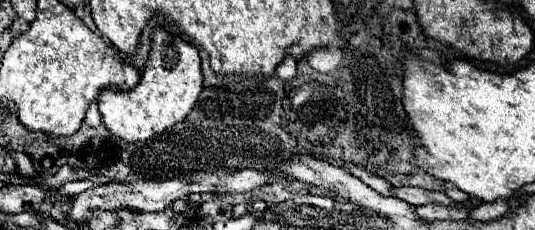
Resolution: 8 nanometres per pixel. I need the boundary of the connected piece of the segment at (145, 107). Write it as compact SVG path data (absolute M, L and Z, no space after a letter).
M157 27L153 31L153 47L141 81L131 91L123 93L103 91L101 97L97 99L99 113L103 117L105 127L115 137L127 143L147 141L153 135L161 135L175 123L181 123L197 103L201 89L203 89L203 75L197 49Z

